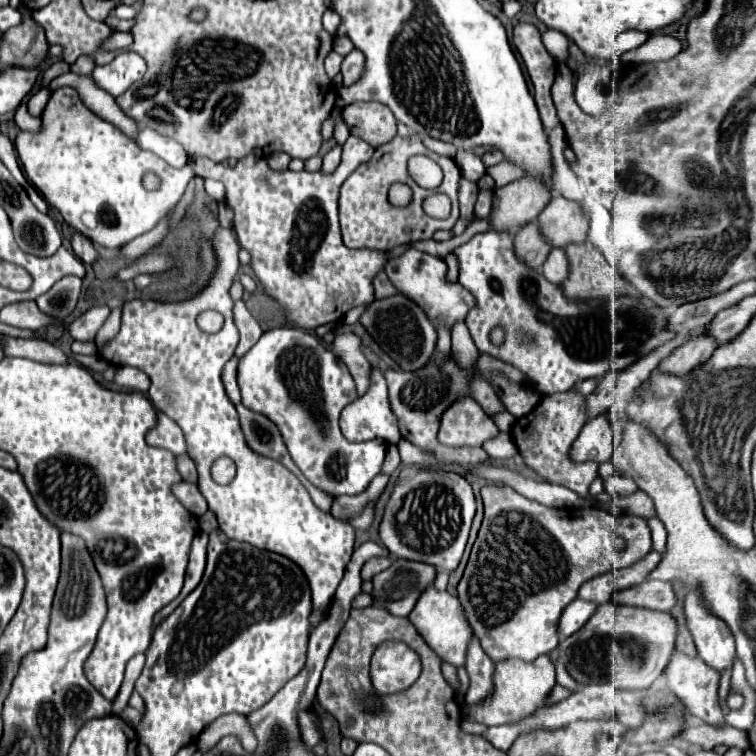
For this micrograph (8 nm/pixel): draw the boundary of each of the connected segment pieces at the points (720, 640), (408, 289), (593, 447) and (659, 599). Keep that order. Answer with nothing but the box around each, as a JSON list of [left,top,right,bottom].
[[684,589,736,671],[384,247,476,329],[570,413,620,463],[612,579,676,611]]

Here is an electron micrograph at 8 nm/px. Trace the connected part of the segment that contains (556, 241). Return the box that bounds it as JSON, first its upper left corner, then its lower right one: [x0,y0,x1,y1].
[536,195,588,249]

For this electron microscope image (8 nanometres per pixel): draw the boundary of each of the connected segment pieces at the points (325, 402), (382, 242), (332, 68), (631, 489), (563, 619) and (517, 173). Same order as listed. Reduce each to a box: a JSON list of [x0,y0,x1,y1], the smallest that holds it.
[[238,327,386,497],[338,135,460,251],[326,51,344,79],[604,475,636,499],[560,599,596,639],[488,161,524,188]]

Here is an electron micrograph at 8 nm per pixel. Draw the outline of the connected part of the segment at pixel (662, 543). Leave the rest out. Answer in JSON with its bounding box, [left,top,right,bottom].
[648,517,666,555]

